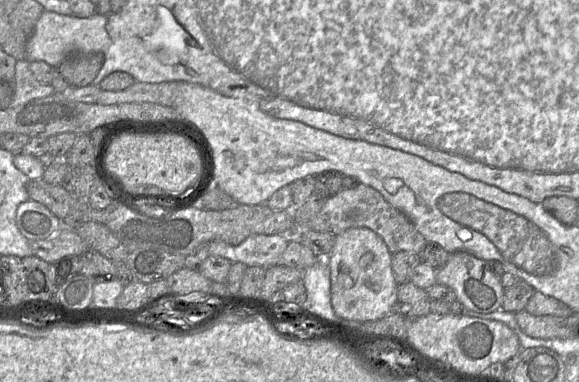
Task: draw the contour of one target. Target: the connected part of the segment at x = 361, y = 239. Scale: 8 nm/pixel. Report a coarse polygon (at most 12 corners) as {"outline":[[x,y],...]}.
{"outline":[[365,227],[343,231],[324,260],[338,317],[394,311],[392,254]]}

